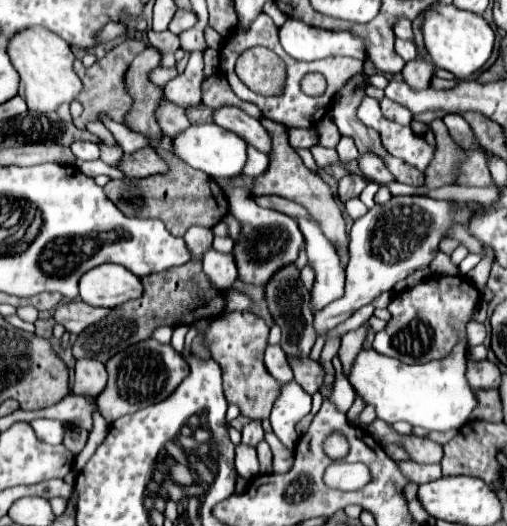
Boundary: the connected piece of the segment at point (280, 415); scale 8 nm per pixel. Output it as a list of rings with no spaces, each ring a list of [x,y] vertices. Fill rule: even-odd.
[[[297,381],[283,383],[279,397],[273,403],[271,425],[275,435],[289,449],[293,449],[297,443],[297,433],[295,433],[297,421],[305,417],[309,411],[311,411],[311,395],[305,393],[305,389]]]

